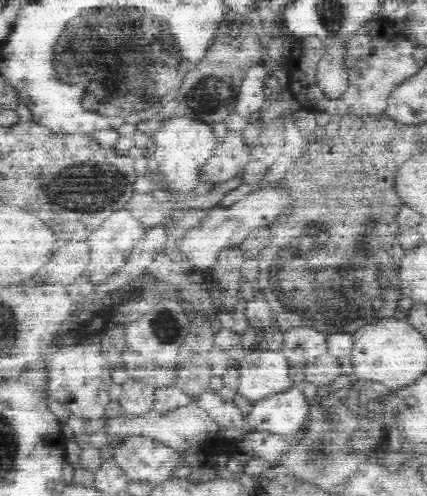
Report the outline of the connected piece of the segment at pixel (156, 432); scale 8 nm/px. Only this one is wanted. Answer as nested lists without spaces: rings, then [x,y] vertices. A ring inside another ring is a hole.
[[[194,401],[187,406],[178,408],[176,411],[169,411],[164,416],[160,416],[156,412],[150,412],[146,416],[136,418],[120,415],[117,418],[107,418],[106,424],[107,426],[103,430],[107,431],[114,441],[116,439],[119,442],[125,437],[145,436],[146,438],[155,438],[172,450],[193,455],[197,455],[202,447],[212,438],[215,438],[222,428]]]

